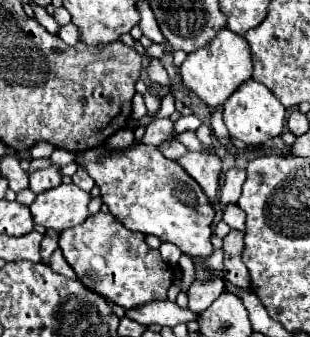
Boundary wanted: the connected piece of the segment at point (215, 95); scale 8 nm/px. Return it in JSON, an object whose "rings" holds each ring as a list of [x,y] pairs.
{"rings":[[[229,29],[219,31],[219,35],[215,37],[215,41],[211,41],[211,45],[205,45],[203,49],[189,53],[181,67],[183,85],[189,87],[209,107],[221,107],[235,89],[239,89],[245,81],[251,79],[251,73],[253,63],[249,45],[241,35],[235,35]]]}

